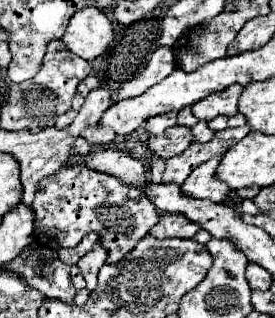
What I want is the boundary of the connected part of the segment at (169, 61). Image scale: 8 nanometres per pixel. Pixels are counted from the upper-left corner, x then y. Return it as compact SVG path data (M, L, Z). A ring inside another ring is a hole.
M158 46L150 56L146 64L139 69L133 79L123 83L116 92L119 100L132 98L143 94L148 88L158 84L174 72L176 61L173 49L168 46Z

